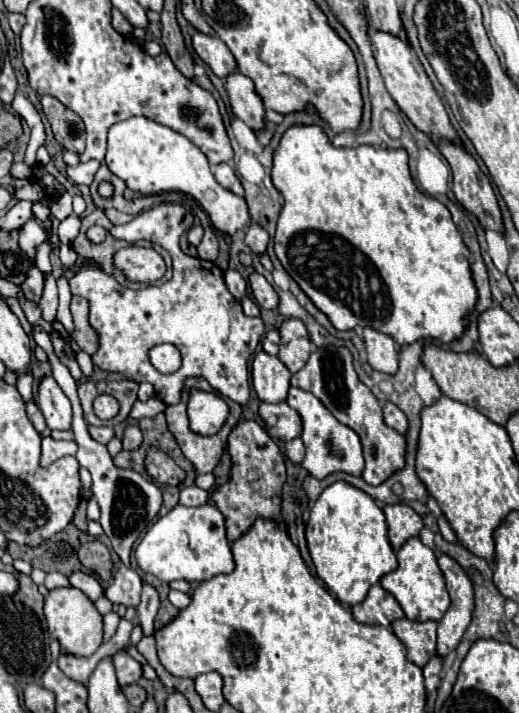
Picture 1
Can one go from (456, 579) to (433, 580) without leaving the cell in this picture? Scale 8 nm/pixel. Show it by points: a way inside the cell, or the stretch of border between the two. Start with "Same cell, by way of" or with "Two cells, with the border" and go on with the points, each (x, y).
Two cells, with the border (437, 553), (437, 561), (443, 572), (451, 600), (449, 609), (447, 609), (443, 618), (438, 622)

